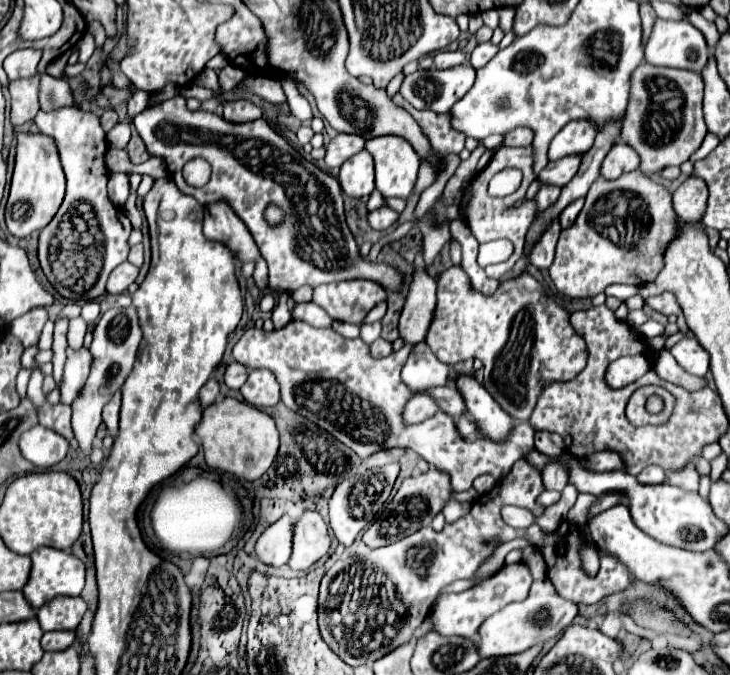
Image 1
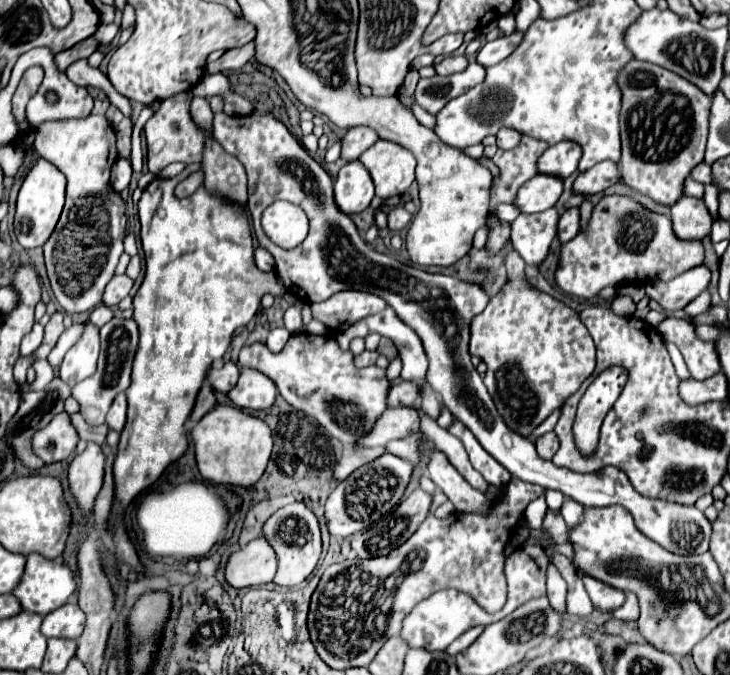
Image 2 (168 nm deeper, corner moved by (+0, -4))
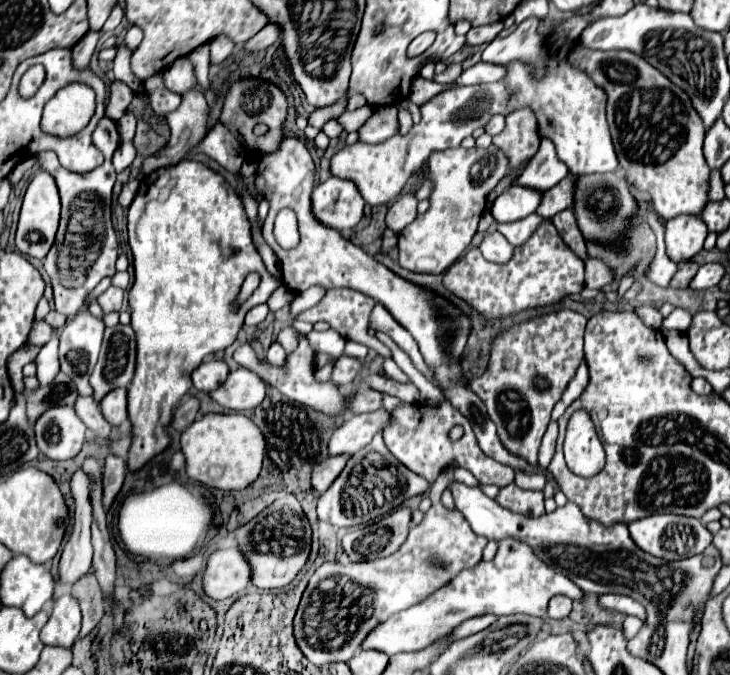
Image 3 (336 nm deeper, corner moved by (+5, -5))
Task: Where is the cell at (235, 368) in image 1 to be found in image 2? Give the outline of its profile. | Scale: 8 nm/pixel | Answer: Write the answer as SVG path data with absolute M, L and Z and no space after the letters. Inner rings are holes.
M227 361L221 369L211 369L207 373L207 381L209 385L215 389L215 391L221 391L221 393L229 393L235 383L239 379L239 367L231 361Z

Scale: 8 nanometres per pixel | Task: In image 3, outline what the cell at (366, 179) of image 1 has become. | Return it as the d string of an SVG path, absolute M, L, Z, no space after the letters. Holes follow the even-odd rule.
M330 176L314 188L312 210L322 224L348 232L360 222L364 200L352 180Z

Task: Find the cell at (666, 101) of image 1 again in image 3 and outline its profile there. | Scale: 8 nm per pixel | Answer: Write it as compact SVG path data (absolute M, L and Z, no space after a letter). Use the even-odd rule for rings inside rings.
M578 44L572 50L570 60L578 68L586 70L590 78L594 78L594 82L602 86L608 94L608 124L610 124L612 142L618 154L618 164L628 184L636 190L648 192L654 210L664 220L670 220L678 214L700 214L704 204L708 202L706 188L708 188L710 168L706 166L706 160L702 156L702 142L704 142L706 128L702 118L694 110L690 96L674 82L670 82L666 76L662 76L642 56L626 50L600 52L600 50L586 50L586 46Z

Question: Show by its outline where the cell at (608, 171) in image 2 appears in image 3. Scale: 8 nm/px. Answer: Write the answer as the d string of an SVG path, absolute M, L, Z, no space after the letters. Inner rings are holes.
M568 174L562 182L558 182L558 186L554 186L554 190L546 190L542 206L540 210L536 210L536 214L542 214L544 218L552 218L554 214L570 208L574 204L576 182L578 182L578 176Z

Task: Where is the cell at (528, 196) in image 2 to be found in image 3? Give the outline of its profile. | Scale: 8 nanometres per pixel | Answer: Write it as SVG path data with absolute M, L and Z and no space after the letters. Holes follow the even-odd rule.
M510 186L492 204L492 216L496 222L516 222L534 214L542 202L544 192L526 186Z

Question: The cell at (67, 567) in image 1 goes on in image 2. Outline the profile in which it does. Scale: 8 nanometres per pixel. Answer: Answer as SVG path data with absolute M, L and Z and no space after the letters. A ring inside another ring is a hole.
M31 553L31 555L27 555L25 571L21 575L19 585L13 589L13 595L19 599L19 603L21 603L21 607L25 611L47 615L53 609L57 609L63 603L67 603L67 599L73 595L75 589L77 589L77 585L75 585L73 573L71 573L71 569L63 561L59 561L59 559L45 559L39 553Z

